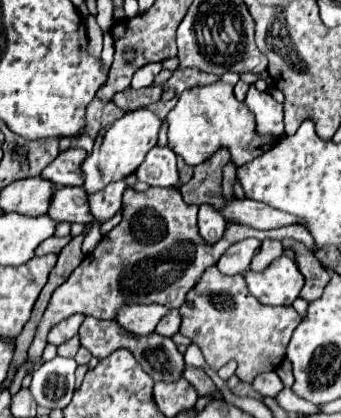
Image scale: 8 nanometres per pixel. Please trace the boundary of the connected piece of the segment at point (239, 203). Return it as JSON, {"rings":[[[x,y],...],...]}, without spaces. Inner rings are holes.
{"rings":[[[235,199],[233,203],[225,201],[225,209],[221,209],[221,215],[239,225],[249,225],[255,229],[275,229],[275,227],[293,225],[293,223],[305,225],[301,217],[283,213],[279,209],[273,209],[253,199]]]}

